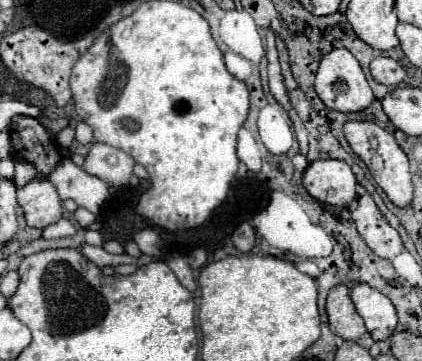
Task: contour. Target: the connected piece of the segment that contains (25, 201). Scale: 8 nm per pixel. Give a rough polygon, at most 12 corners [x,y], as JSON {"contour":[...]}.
{"contour":[[32,179],[18,189],[30,227],[44,229],[62,217],[54,185]]}

